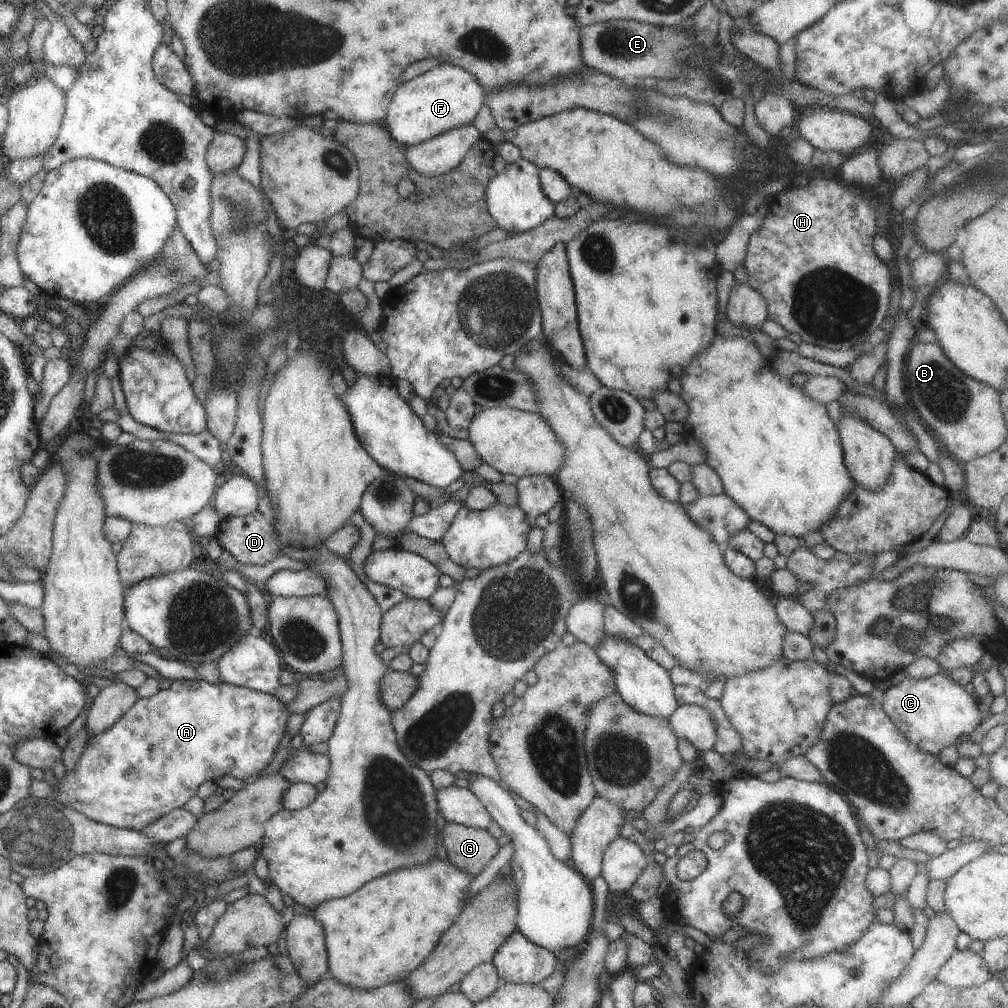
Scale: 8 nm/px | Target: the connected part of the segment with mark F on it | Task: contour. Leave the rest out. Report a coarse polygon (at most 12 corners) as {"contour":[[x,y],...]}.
{"contour":[[465,69],[398,84],[381,123],[408,148],[471,125],[484,104]]}

